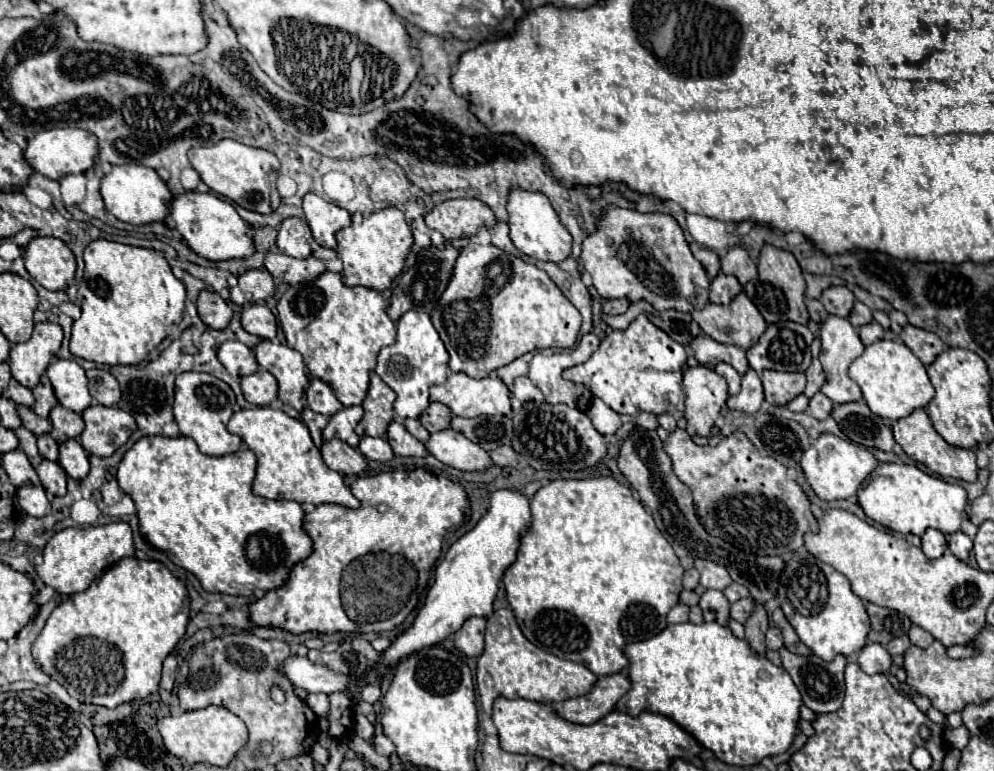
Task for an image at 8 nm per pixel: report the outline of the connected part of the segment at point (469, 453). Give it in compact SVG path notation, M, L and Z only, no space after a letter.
M454 429L432 433L424 445L426 451L438 461L460 471L484 471L492 465L490 455L480 445L472 443Z

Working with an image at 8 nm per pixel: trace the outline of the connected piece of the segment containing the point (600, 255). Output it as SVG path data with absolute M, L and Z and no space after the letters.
M606 205L596 213L596 231L582 241L580 261L602 299L644 299L656 311L694 311L708 303L710 279L690 253L678 221L666 213L638 213Z

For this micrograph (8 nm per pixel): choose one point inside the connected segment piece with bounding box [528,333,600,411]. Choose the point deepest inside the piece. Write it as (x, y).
(545, 370)

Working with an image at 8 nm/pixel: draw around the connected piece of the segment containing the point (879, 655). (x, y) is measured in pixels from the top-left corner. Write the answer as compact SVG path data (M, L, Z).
M866 643L858 653L858 665L864 673L888 673L892 665L892 657L884 645Z

